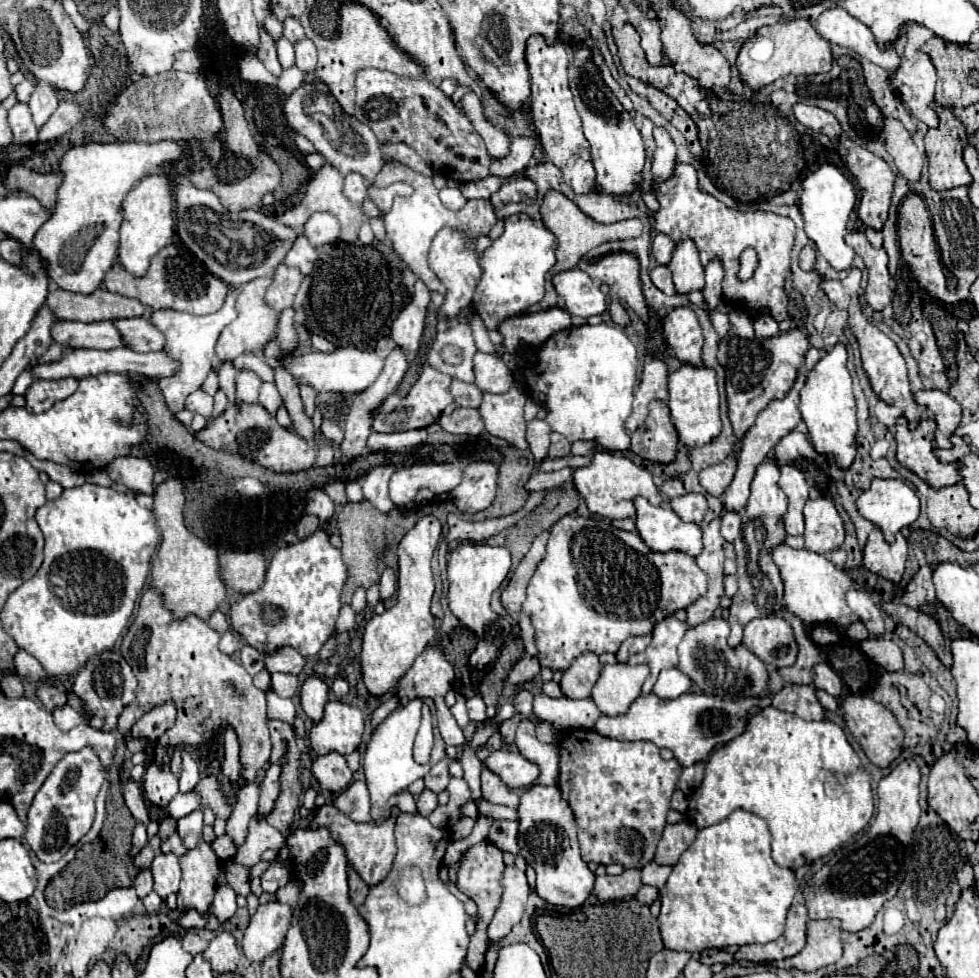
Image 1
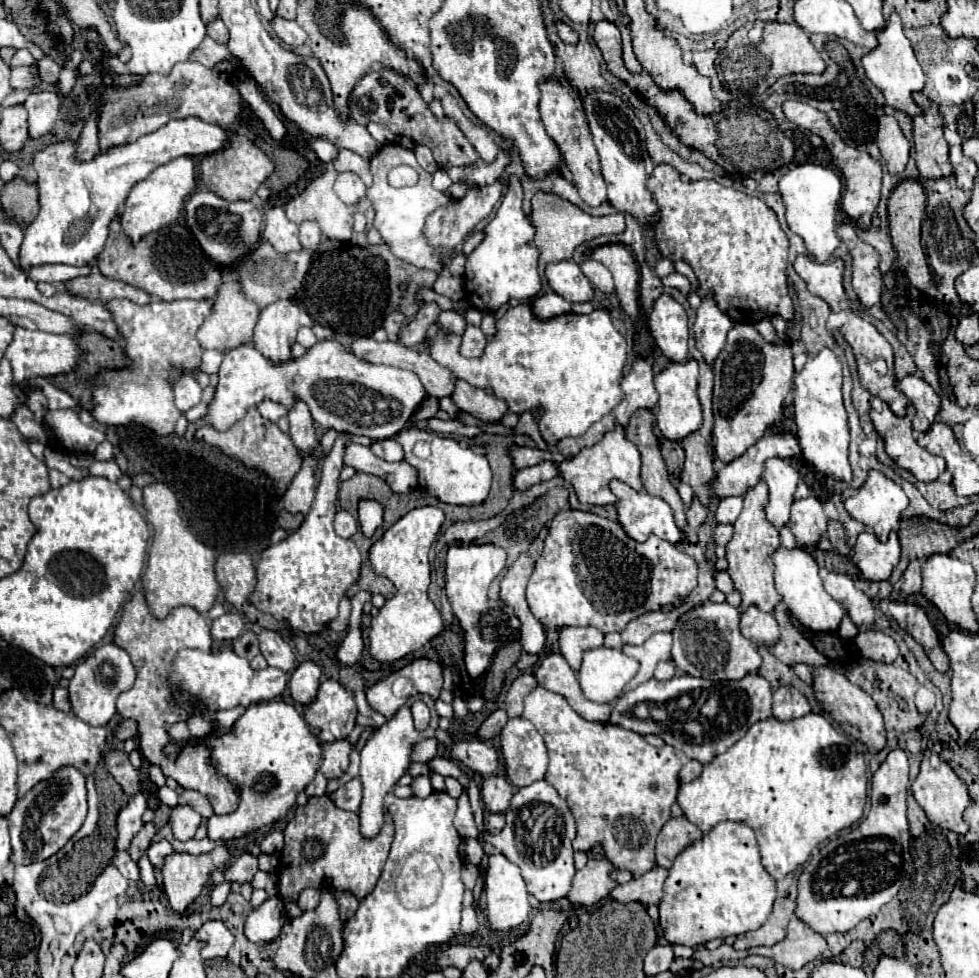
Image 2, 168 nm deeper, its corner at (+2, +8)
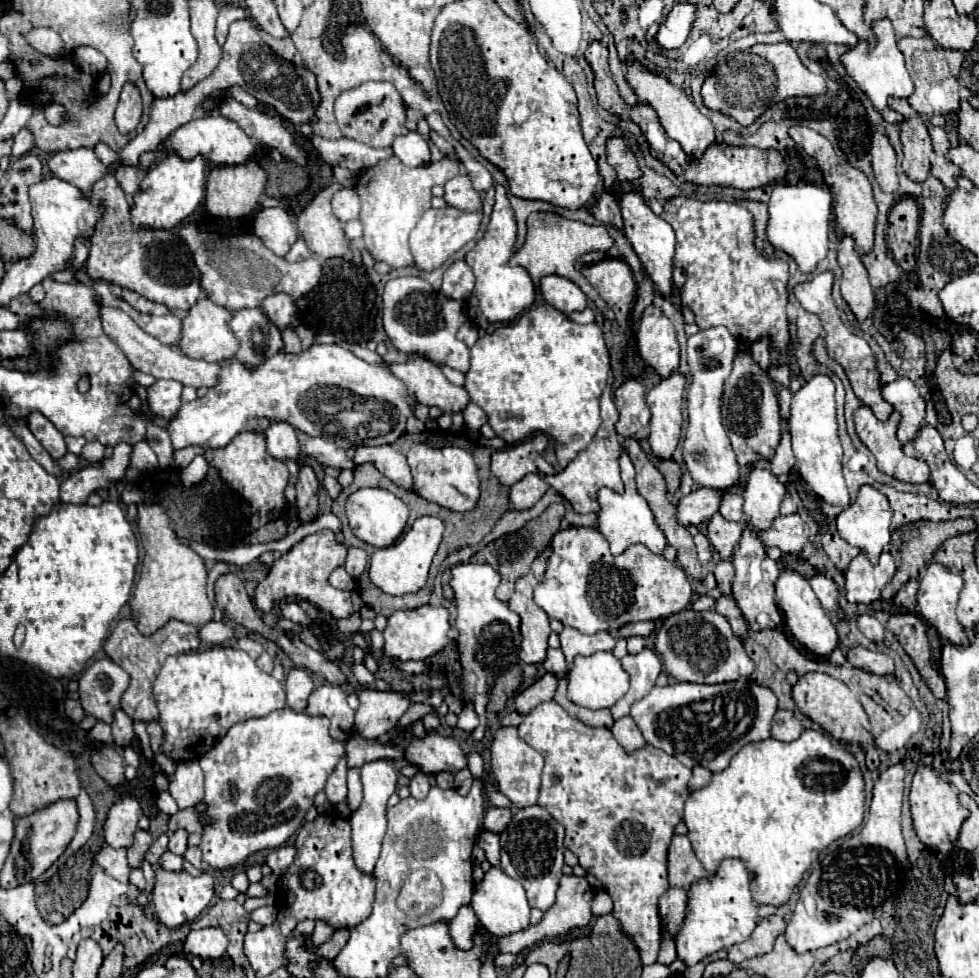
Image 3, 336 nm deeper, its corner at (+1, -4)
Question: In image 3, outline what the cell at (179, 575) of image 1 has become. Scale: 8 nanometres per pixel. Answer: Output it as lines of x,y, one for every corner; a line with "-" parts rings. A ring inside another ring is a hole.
158,503
138,505
138,531
144,541
146,555
142,561
140,581
134,589
130,607
142,635
152,635
160,627
164,627
170,619
178,619
196,627
210,623
212,603
206,595
208,571
204,559
194,549
180,543
178,535
170,527
164,507

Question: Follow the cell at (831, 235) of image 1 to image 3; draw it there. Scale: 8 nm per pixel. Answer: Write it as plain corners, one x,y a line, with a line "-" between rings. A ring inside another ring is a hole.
778,183
774,185
770,203
770,219
768,219
768,241
794,257
802,273
812,273
816,265
828,255
828,227
830,227
830,215
832,215
832,193
826,187
812,185
812,183
796,183
786,185

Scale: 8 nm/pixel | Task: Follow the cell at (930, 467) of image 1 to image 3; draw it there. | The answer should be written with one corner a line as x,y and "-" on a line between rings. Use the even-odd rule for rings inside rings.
860,407
854,415
854,423
856,423
856,433
858,437
862,439
862,443
872,451
872,455
876,457
878,461
878,469
890,477
896,477
900,481
906,481
906,483
930,483
932,481
932,473
930,473
930,467
926,461
920,461
916,457
908,457
902,449
902,443
898,441
896,437
896,431
898,431
898,425
900,425
900,413
894,411
894,415
890,415
890,419
886,423
878,421
876,415
870,411
870,407

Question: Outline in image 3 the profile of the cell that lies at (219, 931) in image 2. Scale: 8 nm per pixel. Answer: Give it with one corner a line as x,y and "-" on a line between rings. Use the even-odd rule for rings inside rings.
218,927
190,931
184,943
184,953
200,959
220,959
226,953
226,949
228,949
228,937

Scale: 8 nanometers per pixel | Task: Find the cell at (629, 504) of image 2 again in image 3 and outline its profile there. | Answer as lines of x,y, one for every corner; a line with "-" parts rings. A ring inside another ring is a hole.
622,451
622,455
620,455
620,469
622,469
624,485
626,485
624,495
618,495
618,493
610,491
608,487
598,491
598,503
602,507
602,511
598,513
598,531
608,539
610,551
614,555
624,553
630,545
646,545
652,553
662,553
664,547
668,545
666,535
658,527
658,523
654,519
654,513
652,513
650,505
646,503
646,499
636,491
636,485
634,485
634,465
632,465
632,461
630,461
626,451

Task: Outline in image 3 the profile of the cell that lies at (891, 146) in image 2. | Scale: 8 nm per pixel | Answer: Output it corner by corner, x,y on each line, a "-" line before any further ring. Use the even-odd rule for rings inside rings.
878,129
872,137
872,169
874,177
880,183
882,191
894,193
898,191
898,175
896,175
896,151
890,145
890,139
882,129

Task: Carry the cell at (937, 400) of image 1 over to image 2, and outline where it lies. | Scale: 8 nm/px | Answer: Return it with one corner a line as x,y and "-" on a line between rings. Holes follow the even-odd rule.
905,375
903,379
897,381
897,389
905,393
907,399
917,409
913,417
913,429
919,433
925,433
935,421
935,415
939,411
939,403
941,403
939,395
919,375

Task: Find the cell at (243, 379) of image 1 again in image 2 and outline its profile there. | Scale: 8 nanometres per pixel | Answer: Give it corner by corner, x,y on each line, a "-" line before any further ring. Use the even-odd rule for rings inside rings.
317,341
305,355
277,365
269,363
269,359
265,359
253,345
241,345
225,353
217,375
219,383
209,403
209,411
201,417
203,423
217,431
227,431
249,407
257,407
265,399
281,403
287,409
293,407
293,401
303,401
307,403
311,417
323,429
365,435
377,441
395,437
427,397
425,387
415,373
391,365
365,363
339,341

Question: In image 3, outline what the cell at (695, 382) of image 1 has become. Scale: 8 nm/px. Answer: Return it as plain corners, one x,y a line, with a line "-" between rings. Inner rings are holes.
674,371
660,381
646,397
650,407
650,445
652,453
662,459
670,459
676,451
682,433
682,403
684,403
686,377

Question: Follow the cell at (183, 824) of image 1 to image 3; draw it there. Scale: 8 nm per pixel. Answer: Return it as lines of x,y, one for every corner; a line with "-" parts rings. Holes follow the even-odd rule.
176,829
174,833
170,833
170,845
168,851
172,851
174,855
184,855
186,847
188,847
188,831
186,829

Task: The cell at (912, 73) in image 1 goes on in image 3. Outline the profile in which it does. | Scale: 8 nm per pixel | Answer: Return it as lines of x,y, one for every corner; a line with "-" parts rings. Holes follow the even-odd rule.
882,19
882,21
874,23
872,29
874,29
874,35
878,39
876,47
872,47
872,53
870,53
868,43
860,43
858,47
850,49
842,57
842,63
844,63
846,71
852,75
852,79
860,85
860,89
870,97
870,101
880,111
884,121
886,123
902,123
904,117
894,113
890,107
886,107
886,99
888,97
904,97
904,99
910,97
914,93
914,83
912,83
912,79
908,75
908,69
904,65
904,55
896,45
896,35
894,35
892,23
888,19

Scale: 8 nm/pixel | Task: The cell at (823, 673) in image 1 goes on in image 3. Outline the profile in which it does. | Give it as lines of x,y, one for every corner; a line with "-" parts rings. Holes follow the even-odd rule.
806,673
800,677
800,681
792,687
792,699
800,707
804,715
808,715
812,721
816,721
824,731
828,731
834,739
846,741
846,743
858,743
866,753
866,767
876,769
878,767
878,749
874,745
872,727
868,721
868,715
862,707
862,703
856,699
856,695
842,683
840,679
834,679
826,673

